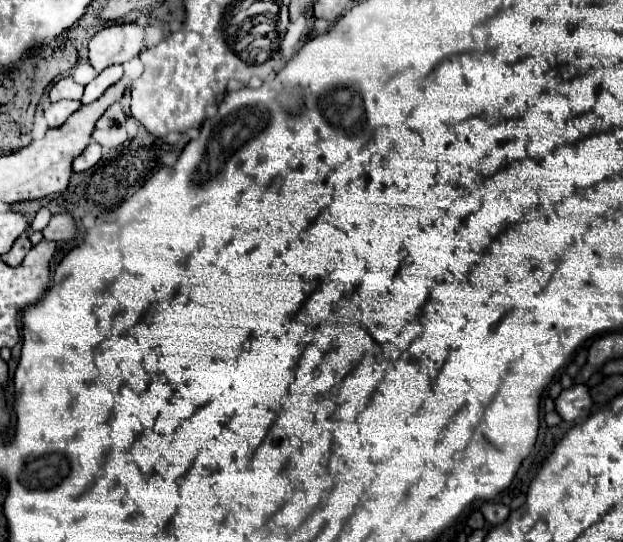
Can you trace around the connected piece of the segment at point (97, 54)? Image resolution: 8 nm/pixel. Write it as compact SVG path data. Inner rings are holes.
M125 23L125 25L109 25L101 29L89 41L89 63L95 73L101 73L105 67L115 63L125 63L133 59L143 43L145 25Z

